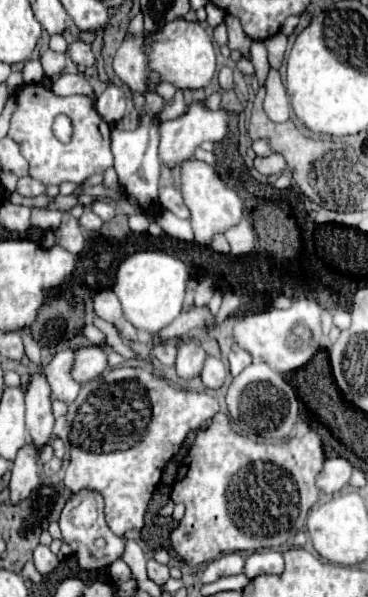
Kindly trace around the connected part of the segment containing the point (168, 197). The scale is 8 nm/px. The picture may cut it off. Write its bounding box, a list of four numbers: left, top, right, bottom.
[160,187,190,219]

